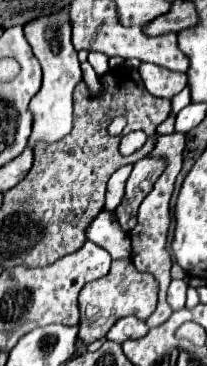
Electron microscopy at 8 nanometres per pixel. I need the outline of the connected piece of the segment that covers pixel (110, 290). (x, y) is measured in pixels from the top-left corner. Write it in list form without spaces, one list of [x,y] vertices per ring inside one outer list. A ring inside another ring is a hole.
[[[122,258],[122,260],[114,260],[110,272],[100,278],[94,280],[90,284],[86,284],[80,292],[80,330],[78,330],[78,340],[88,346],[90,342],[102,338],[108,334],[108,330],[114,326],[114,322],[118,322],[124,316],[136,316],[140,320],[146,320],[154,308],[156,308],[156,300],[158,300],[158,282],[150,276],[150,274],[142,274],[134,268],[134,264],[130,262],[130,258]]]

